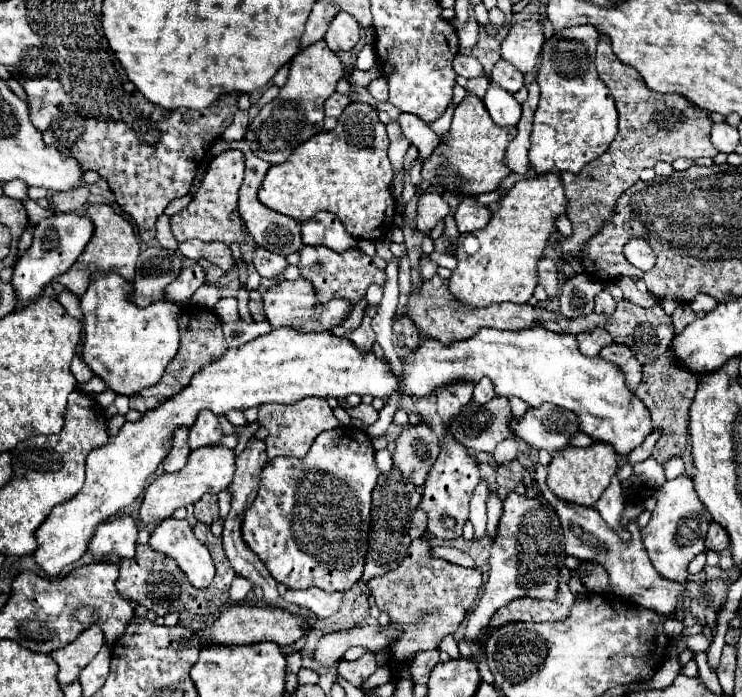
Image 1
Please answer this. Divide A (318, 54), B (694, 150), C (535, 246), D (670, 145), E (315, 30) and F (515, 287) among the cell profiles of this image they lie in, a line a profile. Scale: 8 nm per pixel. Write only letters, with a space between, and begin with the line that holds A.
A
B D
C F
E

